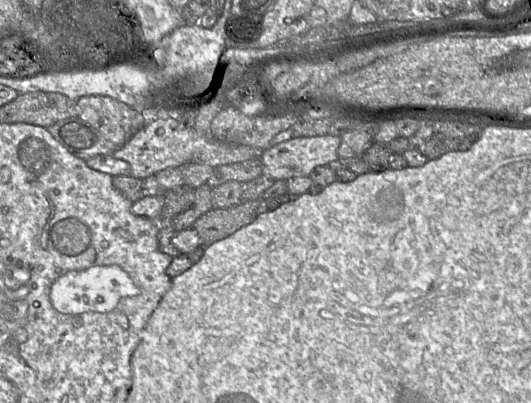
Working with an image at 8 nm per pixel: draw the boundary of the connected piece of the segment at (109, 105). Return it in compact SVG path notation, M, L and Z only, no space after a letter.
M102 95L82 96L77 101L79 118L95 128L102 137L122 147L147 122L147 115L114 98Z

